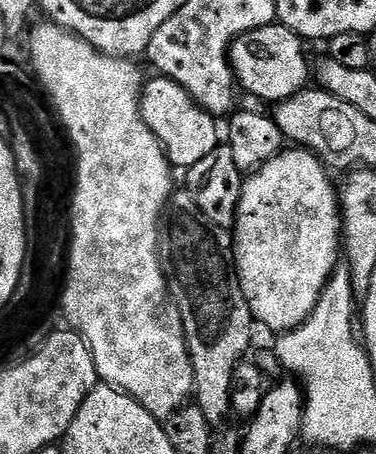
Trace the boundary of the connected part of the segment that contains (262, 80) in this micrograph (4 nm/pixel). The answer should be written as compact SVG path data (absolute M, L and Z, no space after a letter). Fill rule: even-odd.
M284 24L256 28L241 34L230 46L230 67L234 69L237 85L254 98L277 104L296 92L307 89L312 78L312 62L306 59L307 43Z

